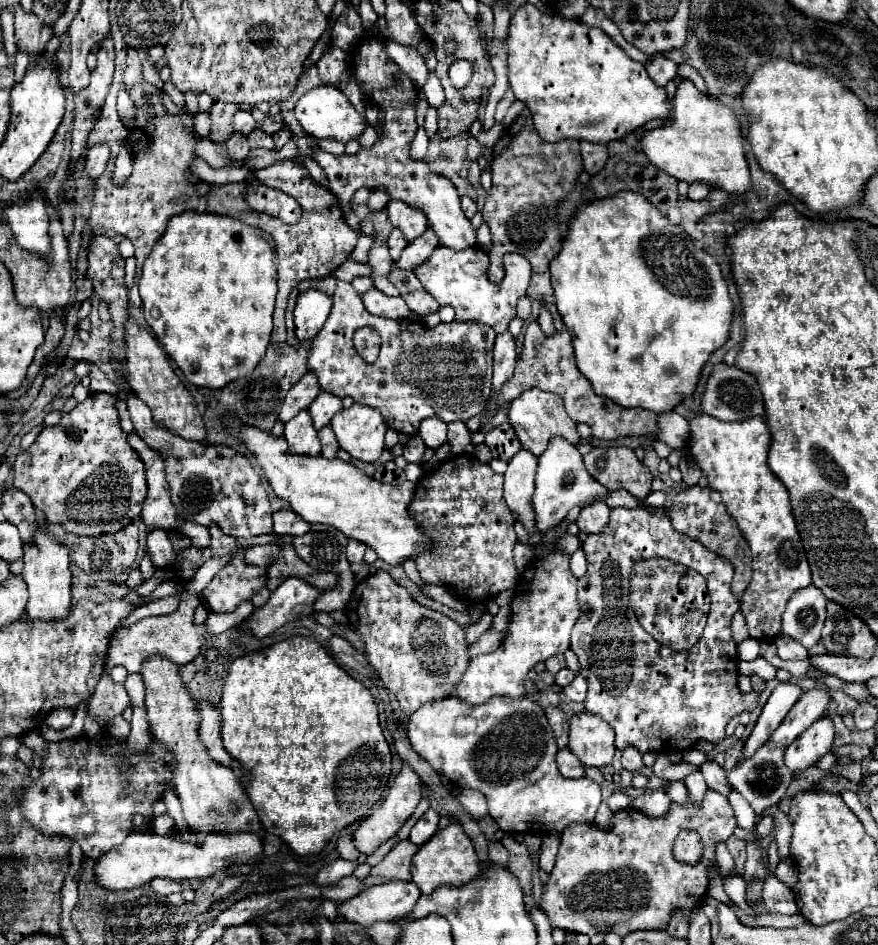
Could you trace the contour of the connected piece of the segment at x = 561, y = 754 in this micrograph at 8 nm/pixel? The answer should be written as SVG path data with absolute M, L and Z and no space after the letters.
M560 749L556 755L556 761L558 761L558 769L564 777L576 779L576 777L584 775L582 763L578 761L578 757L574 753L570 753L570 749Z

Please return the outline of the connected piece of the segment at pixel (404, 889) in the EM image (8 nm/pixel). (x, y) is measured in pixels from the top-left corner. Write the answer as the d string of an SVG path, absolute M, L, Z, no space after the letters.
M388 881L384 885L364 889L358 895L342 901L338 905L338 913L348 923L358 923L362 927L370 927L378 921L392 923L406 917L416 905L418 897L420 891L414 883Z

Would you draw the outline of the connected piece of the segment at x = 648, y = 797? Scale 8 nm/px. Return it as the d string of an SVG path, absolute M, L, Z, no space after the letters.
M650 791L638 799L632 799L632 809L642 811L648 817L662 817L670 809L670 797L664 791Z

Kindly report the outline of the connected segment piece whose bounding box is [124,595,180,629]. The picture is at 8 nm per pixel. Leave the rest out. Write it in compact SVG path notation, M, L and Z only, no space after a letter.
M177 595L167 596L156 601L152 601L152 603L148 603L148 605L140 607L140 609L136 609L134 613L130 613L130 615L124 619L124 629L126 629L126 625L140 621L142 617L152 617L152 615L168 615L168 613L174 613L174 611L178 609L179 603L180 598Z

